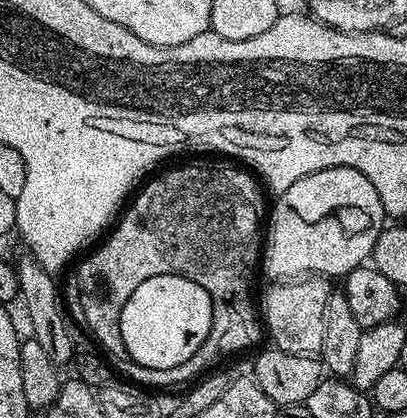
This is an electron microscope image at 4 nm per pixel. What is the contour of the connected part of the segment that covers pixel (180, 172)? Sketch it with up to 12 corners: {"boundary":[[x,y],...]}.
{"boundary":[[228,160],[145,181],[76,270],[121,359],[142,280],[206,288],[210,332],[168,386],[261,345],[262,186]]}

